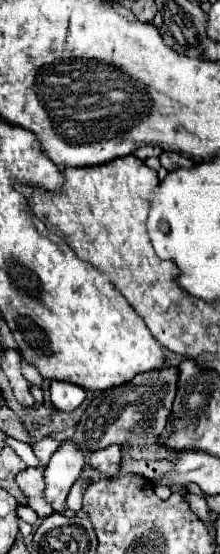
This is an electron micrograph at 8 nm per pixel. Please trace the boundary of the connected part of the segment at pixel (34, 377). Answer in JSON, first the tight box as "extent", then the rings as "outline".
{"extent":[23,360,45,388],"outline":[[[23,360],[23,376],[25,376],[31,384],[35,384],[35,386],[39,386],[39,388],[43,388],[43,384],[45,384],[43,376],[41,376],[31,364],[27,364],[25,360]]]}

